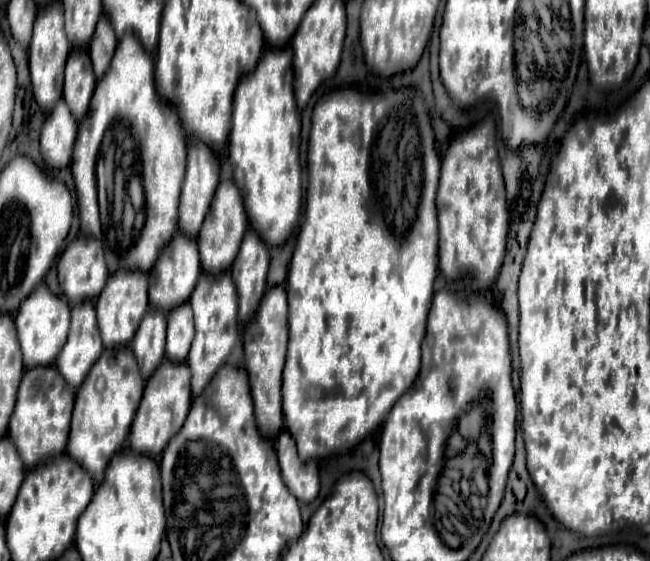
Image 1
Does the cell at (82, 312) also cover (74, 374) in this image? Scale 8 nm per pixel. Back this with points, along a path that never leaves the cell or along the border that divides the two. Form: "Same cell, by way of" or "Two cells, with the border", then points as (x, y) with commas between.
Same cell, by way of (76, 327), (68, 369)

